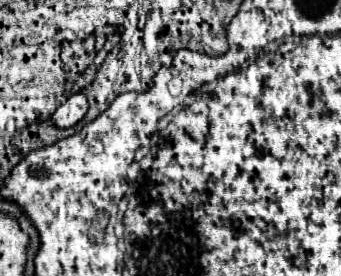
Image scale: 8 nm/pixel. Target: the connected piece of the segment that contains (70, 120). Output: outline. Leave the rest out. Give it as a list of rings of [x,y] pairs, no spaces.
[[[78,92],[78,94],[72,94],[54,112],[52,120],[54,120],[54,124],[58,128],[72,128],[72,126],[76,126],[86,116],[86,112],[88,112],[88,100],[86,100],[86,96],[82,92]]]

